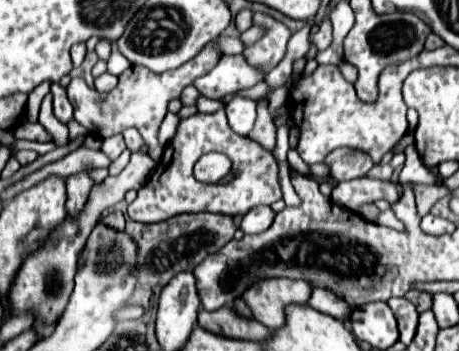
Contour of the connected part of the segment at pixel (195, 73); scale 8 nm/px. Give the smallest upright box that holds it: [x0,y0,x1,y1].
[67,41,221,161]

